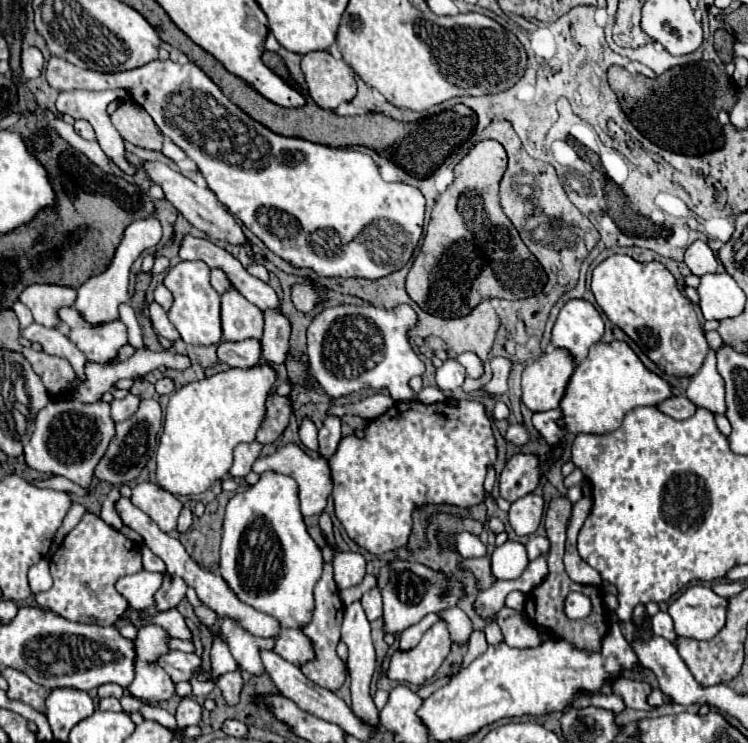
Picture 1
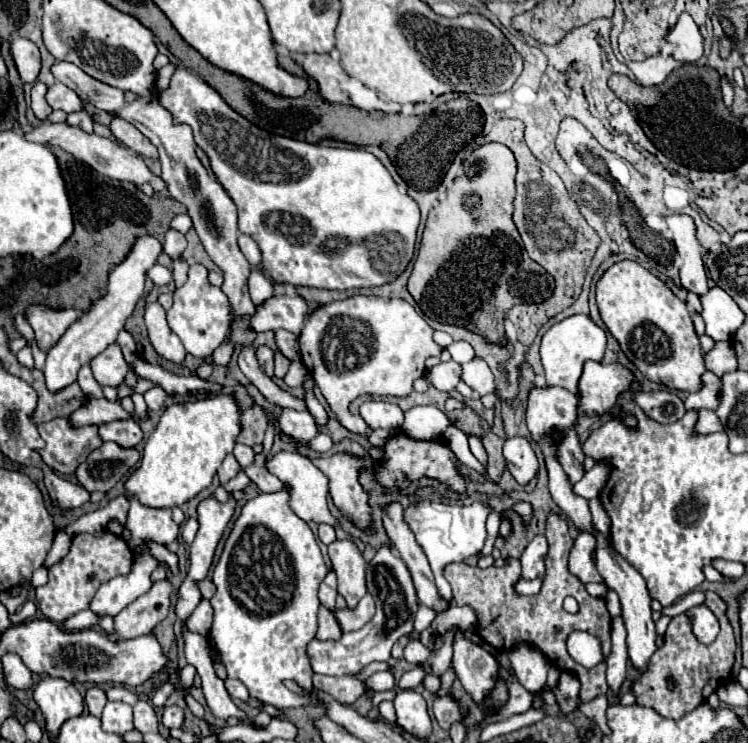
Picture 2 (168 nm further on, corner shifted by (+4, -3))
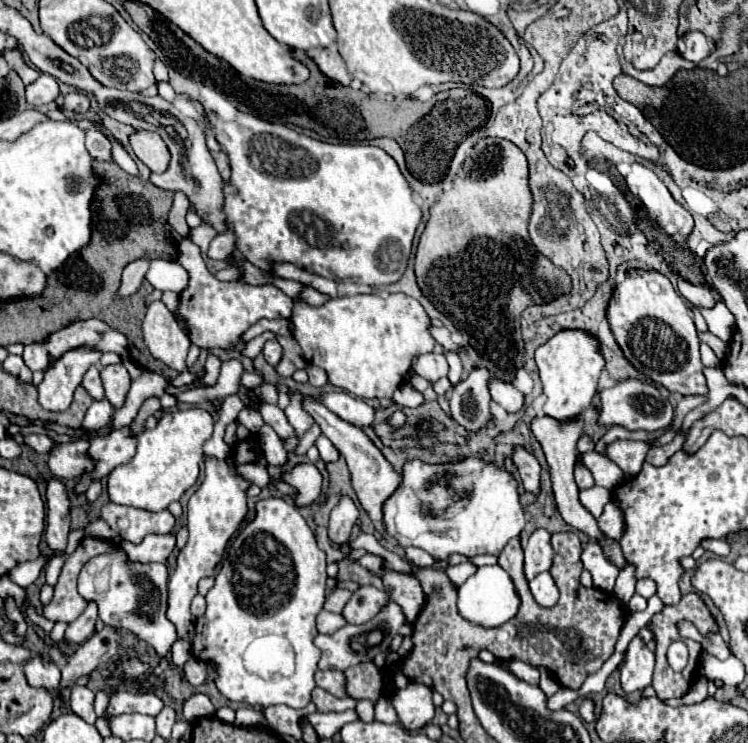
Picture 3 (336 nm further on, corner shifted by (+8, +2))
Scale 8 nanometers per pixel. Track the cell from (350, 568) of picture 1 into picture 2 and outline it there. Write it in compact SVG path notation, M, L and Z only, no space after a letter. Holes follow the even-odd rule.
M350 538L334 540L328 546L328 556L338 576L338 592L346 598L348 606L354 608L354 604L358 604L358 600L368 592L364 580L366 562Z

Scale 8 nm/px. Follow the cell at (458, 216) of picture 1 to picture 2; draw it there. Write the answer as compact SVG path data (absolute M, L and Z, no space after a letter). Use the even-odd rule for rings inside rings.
M490 142L472 152L466 164L466 174L462 178L456 178L454 186L448 190L446 200L430 210L418 258L408 280L410 294L428 318L468 328L470 332L484 336L486 342L492 342L496 346L506 346L504 316L512 306L538 304L550 298L554 292L554 280L550 280L548 272L544 272L544 268L528 256L512 220L516 170L516 158L512 150L504 144Z

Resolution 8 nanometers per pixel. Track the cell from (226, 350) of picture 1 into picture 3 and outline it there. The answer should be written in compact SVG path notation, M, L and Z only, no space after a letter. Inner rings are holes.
M268 341L268 343L264 345L264 351L262 351L262 355L264 355L266 363L270 363L270 365L276 365L276 363L280 361L280 357L282 357L282 347L278 345L278 341Z

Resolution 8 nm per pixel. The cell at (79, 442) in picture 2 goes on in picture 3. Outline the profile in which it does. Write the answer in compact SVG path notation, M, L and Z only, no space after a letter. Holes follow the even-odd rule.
M28 435L28 437L20 437L20 443L26 443L28 447L32 447L38 453L50 453L52 447L56 445L50 437L46 435Z

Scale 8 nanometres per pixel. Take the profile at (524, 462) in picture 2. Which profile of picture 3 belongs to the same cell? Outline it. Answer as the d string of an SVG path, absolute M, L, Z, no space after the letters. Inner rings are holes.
M516 445L514 453L512 453L512 463L518 469L524 489L538 493L540 491L540 463L538 463L538 459L532 453L528 453L522 445Z

